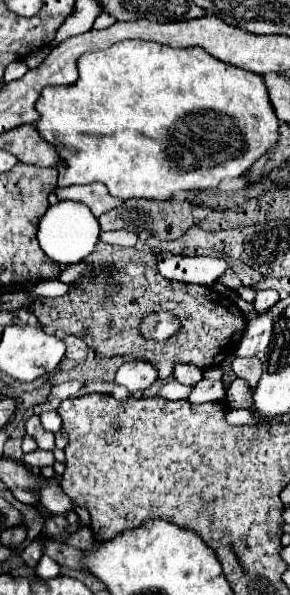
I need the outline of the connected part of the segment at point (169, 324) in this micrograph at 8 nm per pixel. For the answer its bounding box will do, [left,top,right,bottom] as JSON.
[140,311,178,341]

